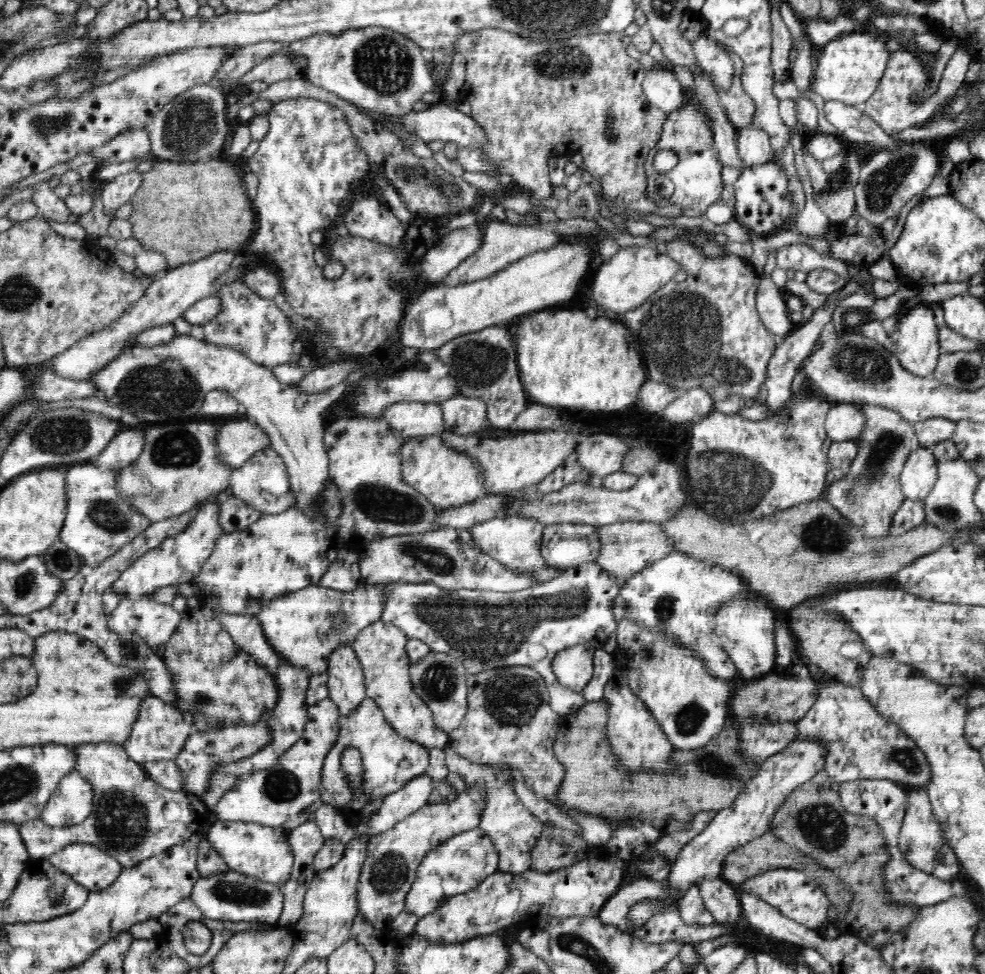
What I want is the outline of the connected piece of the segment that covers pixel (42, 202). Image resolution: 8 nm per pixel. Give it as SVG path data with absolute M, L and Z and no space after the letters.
M40 179L36 183L31 201L38 206L40 215L46 220L56 222L77 222L77 215L66 206L63 199L60 199L54 189L50 188L46 180Z

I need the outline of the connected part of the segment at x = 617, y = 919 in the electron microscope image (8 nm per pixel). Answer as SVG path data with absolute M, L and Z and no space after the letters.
M636 878L623 884L601 908L598 918L603 924L626 930L630 907L652 898L668 898L668 881Z

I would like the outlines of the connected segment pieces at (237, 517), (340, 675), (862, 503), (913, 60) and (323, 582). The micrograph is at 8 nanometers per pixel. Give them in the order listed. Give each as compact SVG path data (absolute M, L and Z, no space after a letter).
M228 491L218 493L214 498L220 505L218 518L224 533L246 530L262 515L260 511L252 509Z
M350 643L338 645L327 660L328 694L339 709L340 716L356 712L365 696L362 665Z
M862 403L858 404L858 407L863 412L866 423L863 432L856 440L858 446L856 459L850 466L843 469L844 473L847 472L847 474L842 479L833 481L826 488L823 499L850 520L850 527L862 529L862 533L866 537L887 537L891 535L889 528L893 514L901 508L902 502L905 500L905 495L900 486L900 476L903 472L903 467L913 448L918 448L920 445L918 444L919 441L916 437L915 429L900 413L872 404Z
M891 52L882 80L876 88L876 92L864 101L860 107L861 111L869 116L878 126L882 127L888 135L897 135L901 130L925 125L930 119L937 115L941 106L947 106L948 102L957 99L957 90L955 86L948 86L938 98L928 98L920 102L912 102L912 96L926 90L926 72L922 62L910 52Z
M340 549L337 556L327 572L318 580L318 585L342 592L354 592L358 584L363 582L360 555L348 549Z

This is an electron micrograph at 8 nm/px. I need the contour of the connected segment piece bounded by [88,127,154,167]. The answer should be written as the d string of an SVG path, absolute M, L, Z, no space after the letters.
M147 127L143 129L126 129L114 138L98 145L96 149L90 149L89 154L98 160L100 167L114 164L122 164L126 160L138 160L138 158L153 158L152 145L150 145L150 133Z

